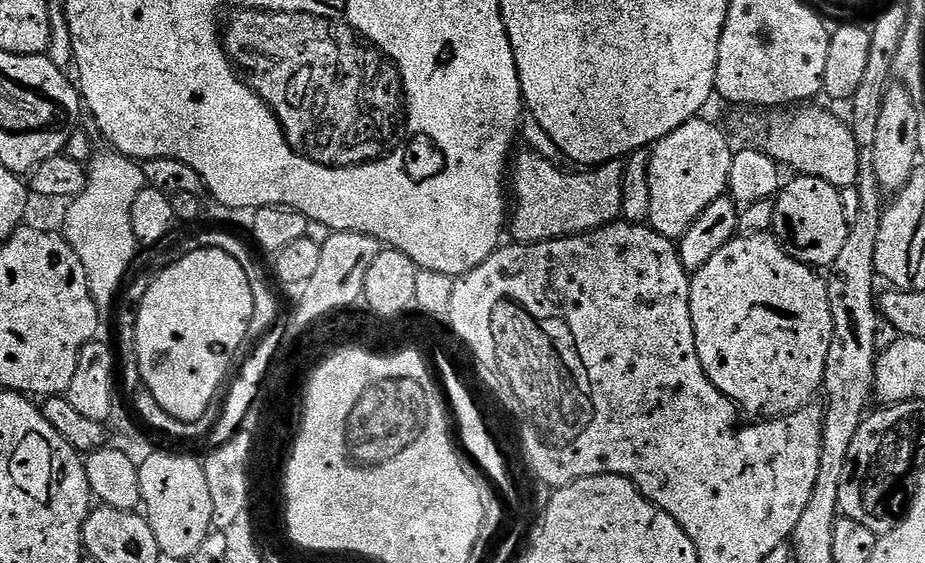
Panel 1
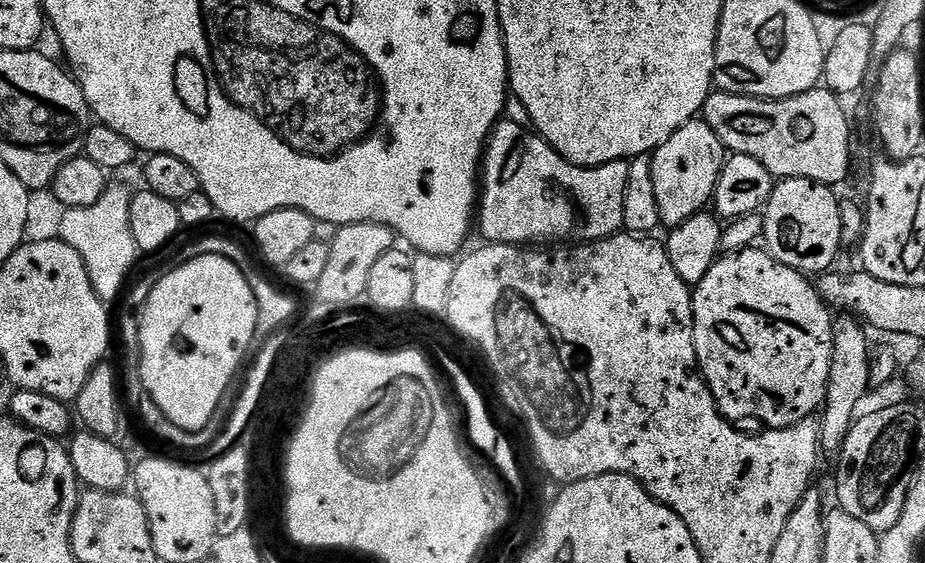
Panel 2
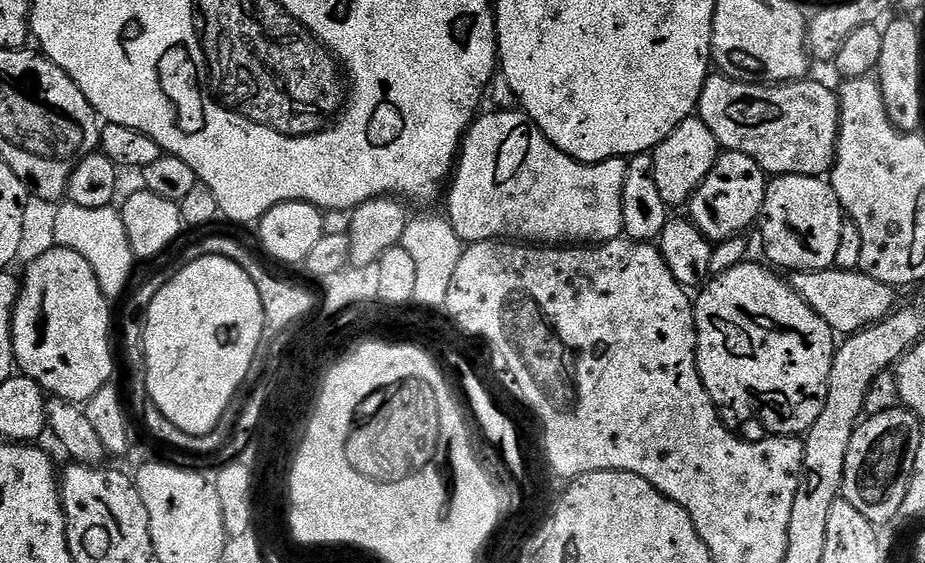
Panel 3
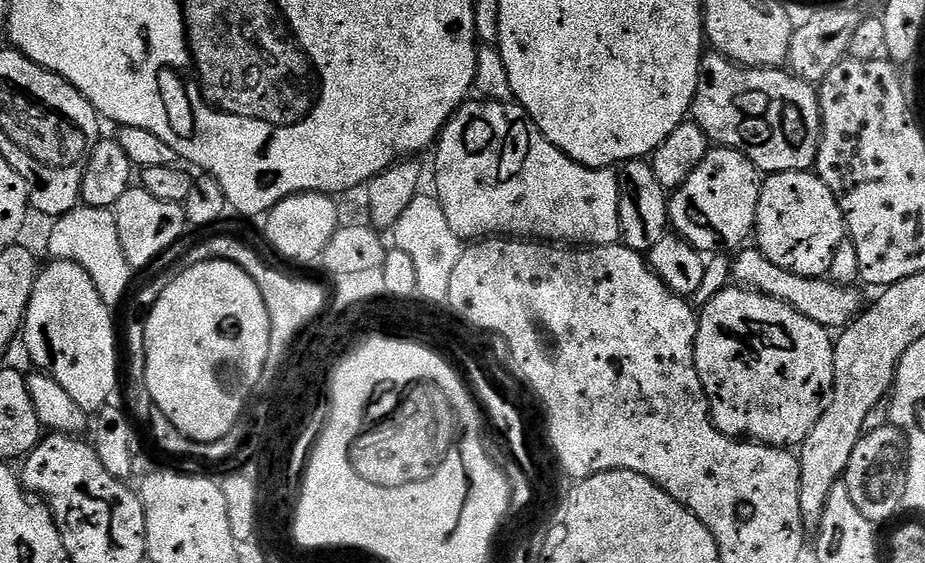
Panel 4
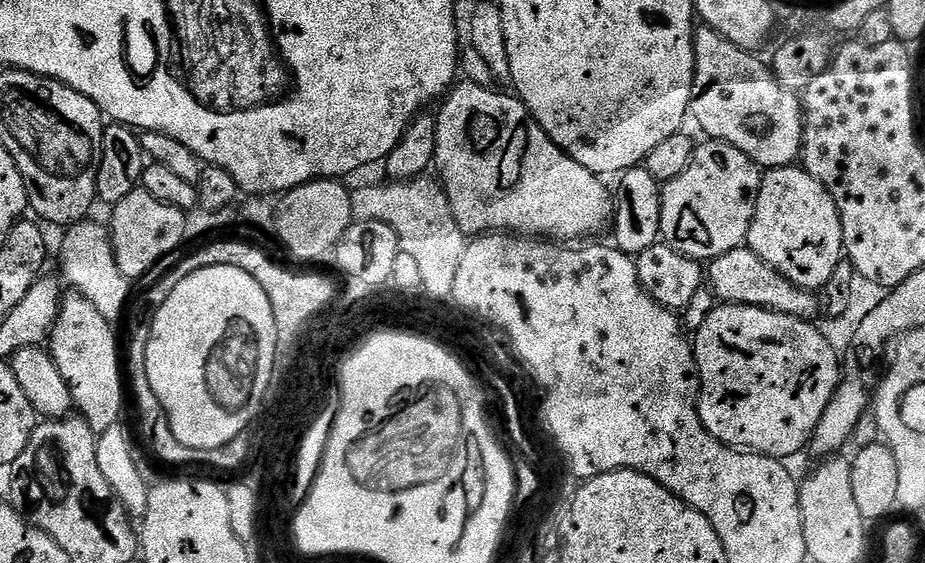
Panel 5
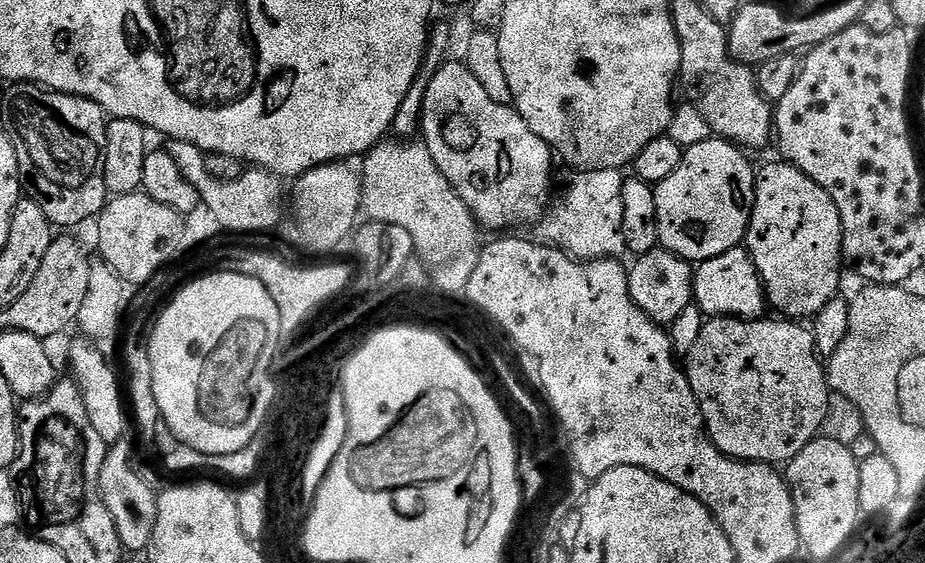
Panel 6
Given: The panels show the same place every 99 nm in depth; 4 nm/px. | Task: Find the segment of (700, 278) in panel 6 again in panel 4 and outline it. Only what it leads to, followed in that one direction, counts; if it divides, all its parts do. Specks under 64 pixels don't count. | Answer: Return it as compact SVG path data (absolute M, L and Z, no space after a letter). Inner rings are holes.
M745 247L735 253L732 279L737 285L786 302L794 310L806 314L806 318L818 322L818 326L829 330L843 330L860 315L862 303L860 304L860 296L855 292L855 287L836 284L827 278L813 278L782 270L782 266L774 266L774 262L770 262L770 258L766 258L766 254L760 251L759 247L751 247Z

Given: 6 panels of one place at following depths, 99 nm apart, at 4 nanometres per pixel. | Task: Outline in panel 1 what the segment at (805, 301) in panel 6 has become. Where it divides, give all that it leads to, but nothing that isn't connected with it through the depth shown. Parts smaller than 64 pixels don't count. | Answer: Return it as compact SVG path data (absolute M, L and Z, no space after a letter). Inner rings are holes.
M797 175L781 187L774 203L774 222L771 235L792 257L803 264L811 264L817 270L827 269L838 258L846 242L848 223L842 214L840 189L830 186L823 178Z

